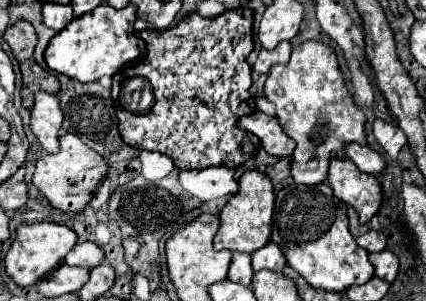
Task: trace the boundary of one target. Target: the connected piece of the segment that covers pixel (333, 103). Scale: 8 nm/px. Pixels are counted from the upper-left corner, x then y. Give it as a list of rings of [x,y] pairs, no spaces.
[[[305,41],[299,47],[293,49],[291,59],[287,65],[275,65],[265,81],[265,97],[275,105],[277,121],[283,127],[283,131],[295,139],[297,147],[293,151],[293,163],[291,163],[291,177],[295,183],[301,185],[317,185],[327,179],[327,167],[329,157],[337,151],[343,151],[345,143],[365,143],[365,115],[363,111],[353,103],[353,97],[345,85],[343,73],[339,69],[337,57],[329,45],[323,45],[319,41]]]

